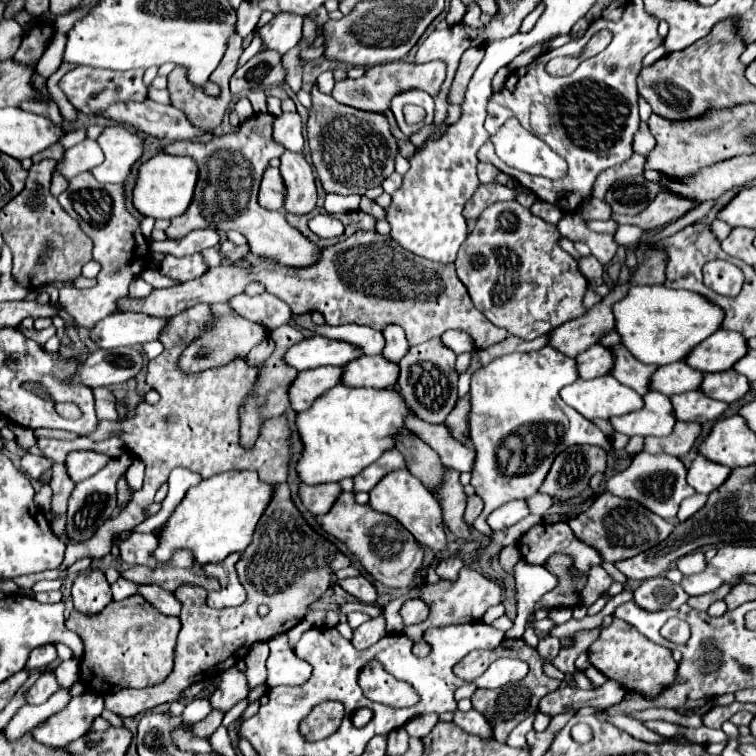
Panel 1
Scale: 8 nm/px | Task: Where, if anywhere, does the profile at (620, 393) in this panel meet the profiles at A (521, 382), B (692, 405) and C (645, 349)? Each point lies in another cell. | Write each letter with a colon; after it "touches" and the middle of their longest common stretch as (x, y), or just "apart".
A: touches (570, 405)
B: apart
C: apart

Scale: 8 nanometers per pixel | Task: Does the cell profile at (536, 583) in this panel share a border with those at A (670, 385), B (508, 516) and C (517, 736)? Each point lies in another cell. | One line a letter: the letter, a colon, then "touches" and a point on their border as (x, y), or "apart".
A: apart
B: apart
C: apart

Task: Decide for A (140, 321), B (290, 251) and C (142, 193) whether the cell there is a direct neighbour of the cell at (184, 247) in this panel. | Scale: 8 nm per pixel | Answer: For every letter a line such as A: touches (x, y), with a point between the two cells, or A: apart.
A: apart
B: touches (190, 231)
C: apart

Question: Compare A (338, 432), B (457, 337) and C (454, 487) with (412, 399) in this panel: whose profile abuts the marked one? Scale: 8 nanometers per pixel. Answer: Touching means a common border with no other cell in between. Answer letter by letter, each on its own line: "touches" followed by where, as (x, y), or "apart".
A: touches (405, 401)
B: touches (448, 348)
C: apart

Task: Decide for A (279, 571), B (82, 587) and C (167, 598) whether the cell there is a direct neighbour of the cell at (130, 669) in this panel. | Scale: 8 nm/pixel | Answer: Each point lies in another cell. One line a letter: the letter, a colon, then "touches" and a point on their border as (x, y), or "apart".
A: touches (165, 678)
B: touches (92, 614)
C: touches (156, 607)

